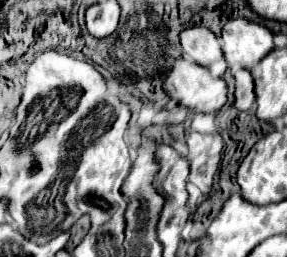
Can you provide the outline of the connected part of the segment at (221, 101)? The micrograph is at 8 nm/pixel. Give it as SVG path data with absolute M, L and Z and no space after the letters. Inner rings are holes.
M187 60L175 62L163 88L173 102L181 102L203 114L217 114L227 102L225 80L213 78L207 68Z

